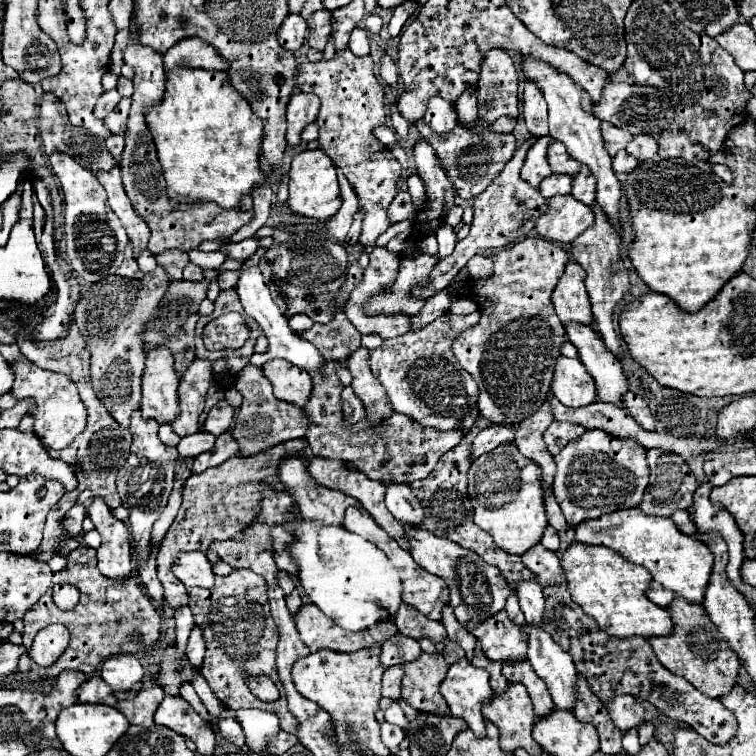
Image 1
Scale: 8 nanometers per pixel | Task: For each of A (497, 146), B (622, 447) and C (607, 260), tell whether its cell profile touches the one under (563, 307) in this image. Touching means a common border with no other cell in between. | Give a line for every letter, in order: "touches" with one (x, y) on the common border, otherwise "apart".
A: apart
B: apart
C: touches (585, 286)

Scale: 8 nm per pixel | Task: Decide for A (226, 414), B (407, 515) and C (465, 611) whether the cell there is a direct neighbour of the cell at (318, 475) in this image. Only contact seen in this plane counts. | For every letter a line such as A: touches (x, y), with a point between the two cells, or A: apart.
A: apart
B: touches (389, 510)
C: touches (407, 539)

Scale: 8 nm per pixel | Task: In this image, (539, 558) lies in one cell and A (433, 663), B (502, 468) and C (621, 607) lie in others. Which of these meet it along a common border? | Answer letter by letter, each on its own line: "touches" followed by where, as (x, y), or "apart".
A: apart
B: touches (530, 548)
C: touches (563, 571)

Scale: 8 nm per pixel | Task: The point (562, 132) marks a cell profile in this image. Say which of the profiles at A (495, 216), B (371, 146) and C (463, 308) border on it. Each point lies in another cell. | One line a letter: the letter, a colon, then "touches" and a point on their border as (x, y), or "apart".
A: apart
B: apart
C: apart

